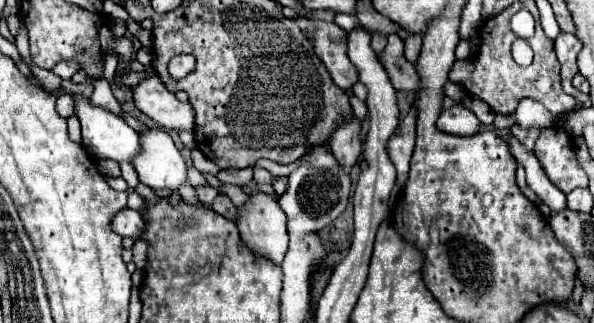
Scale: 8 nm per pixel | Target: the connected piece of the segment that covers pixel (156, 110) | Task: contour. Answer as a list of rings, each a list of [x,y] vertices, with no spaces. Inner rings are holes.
[[[158,76],[144,78],[132,88],[132,100],[140,112],[166,130],[194,130],[194,110],[166,90]]]

